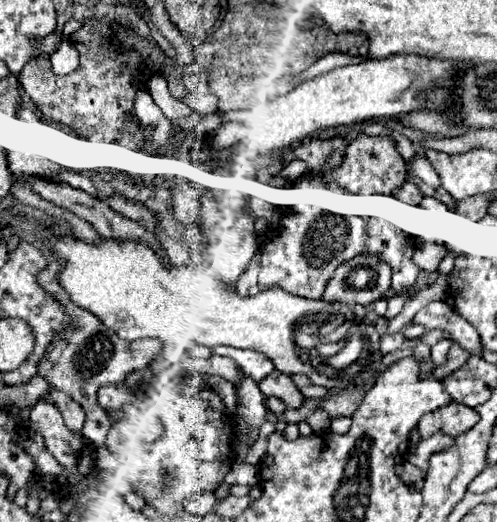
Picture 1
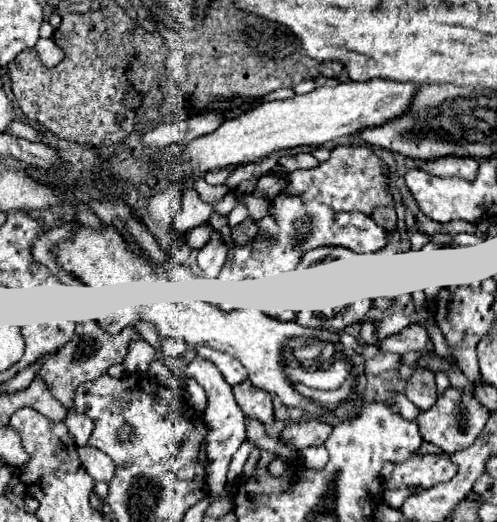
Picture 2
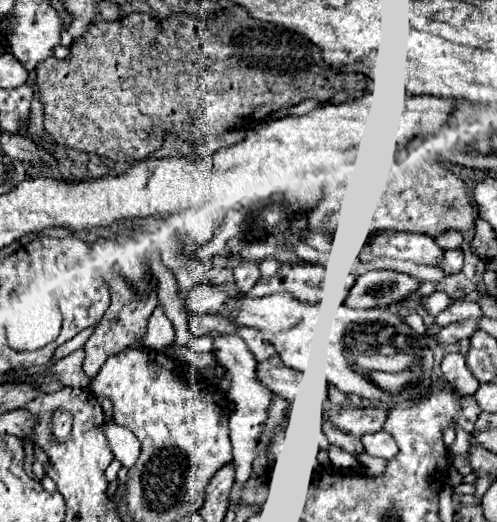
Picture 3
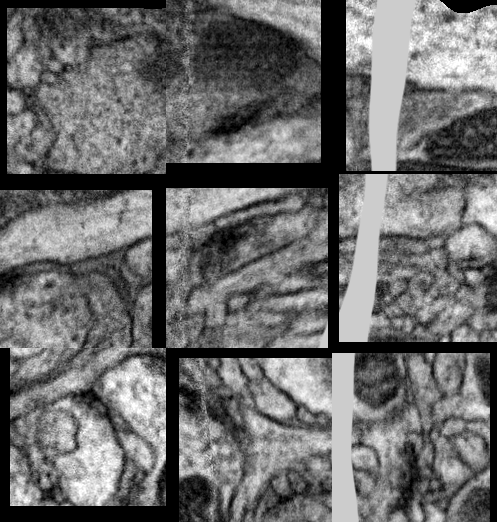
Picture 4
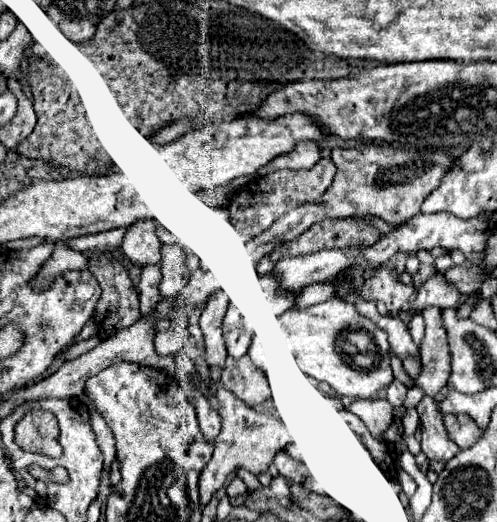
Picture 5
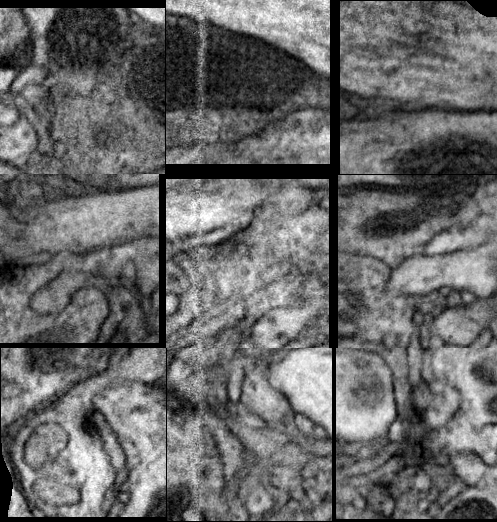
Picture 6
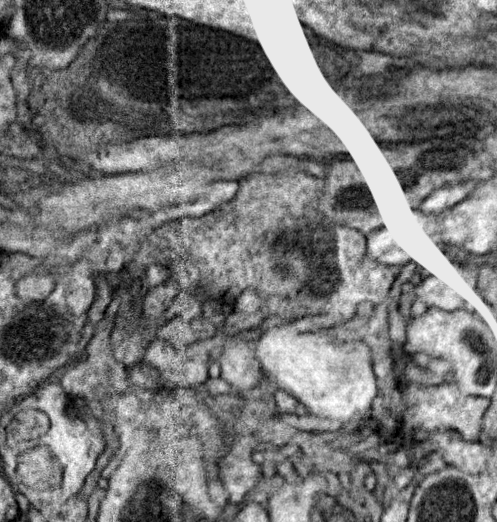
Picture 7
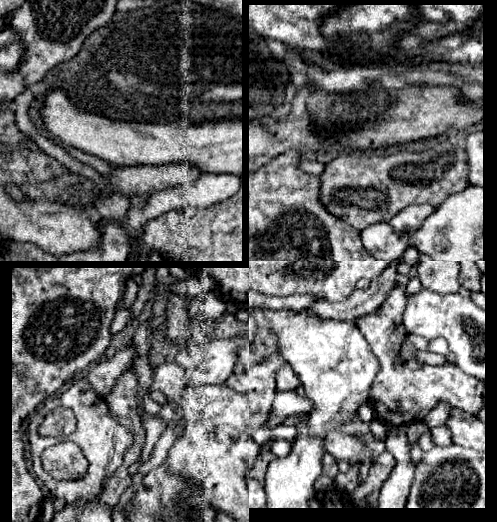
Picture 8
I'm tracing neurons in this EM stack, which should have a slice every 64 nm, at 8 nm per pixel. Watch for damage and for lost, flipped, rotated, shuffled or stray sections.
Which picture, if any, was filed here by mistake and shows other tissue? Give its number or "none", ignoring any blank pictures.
none

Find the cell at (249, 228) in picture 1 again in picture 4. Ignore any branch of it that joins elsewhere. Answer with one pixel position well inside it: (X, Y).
(215, 317)

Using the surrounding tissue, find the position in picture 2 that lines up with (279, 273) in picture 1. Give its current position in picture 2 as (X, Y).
(256, 262)

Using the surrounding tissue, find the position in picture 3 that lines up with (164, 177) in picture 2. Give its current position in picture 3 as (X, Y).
(197, 196)

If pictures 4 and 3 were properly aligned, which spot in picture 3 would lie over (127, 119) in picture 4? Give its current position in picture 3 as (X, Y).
(129, 96)

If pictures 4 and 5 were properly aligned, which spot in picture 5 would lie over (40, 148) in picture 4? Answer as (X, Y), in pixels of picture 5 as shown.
(17, 134)

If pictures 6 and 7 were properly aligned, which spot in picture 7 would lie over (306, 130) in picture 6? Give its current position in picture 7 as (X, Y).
(287, 116)

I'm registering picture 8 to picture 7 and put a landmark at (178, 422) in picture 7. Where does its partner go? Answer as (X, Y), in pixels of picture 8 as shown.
(205, 417)

